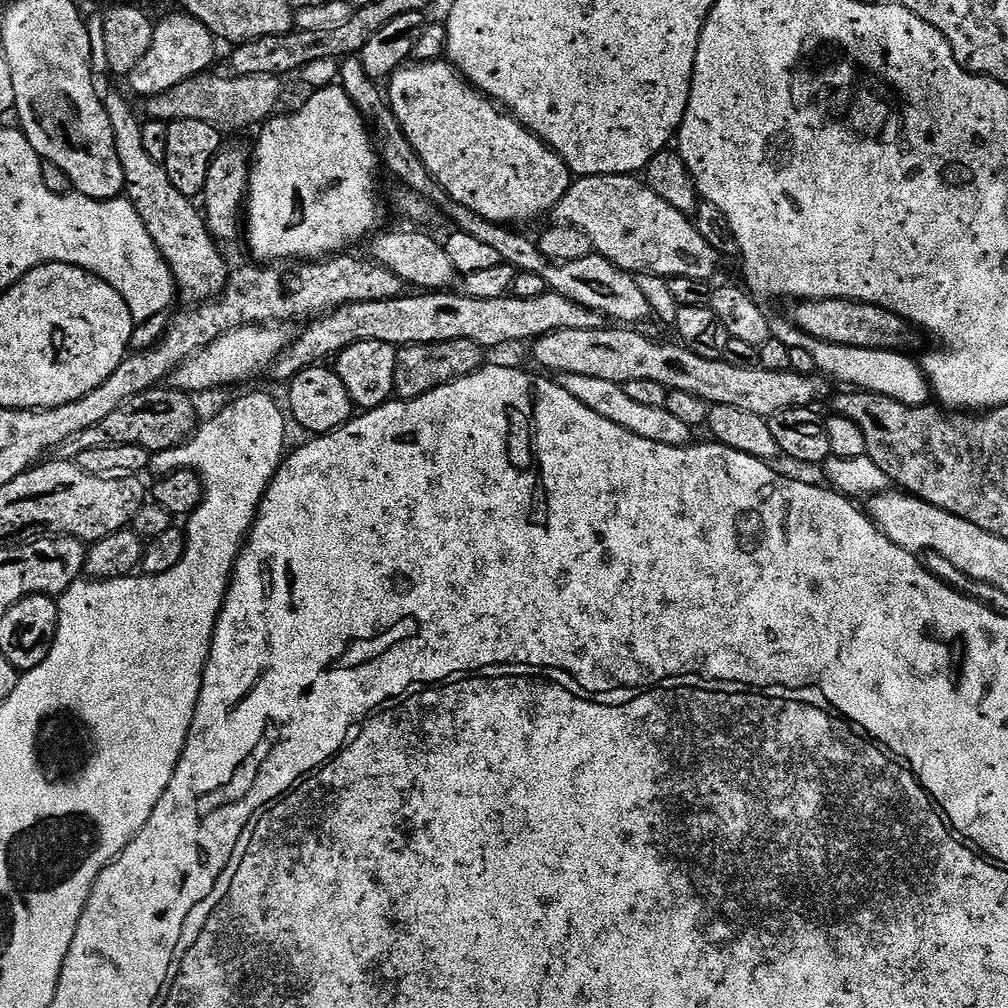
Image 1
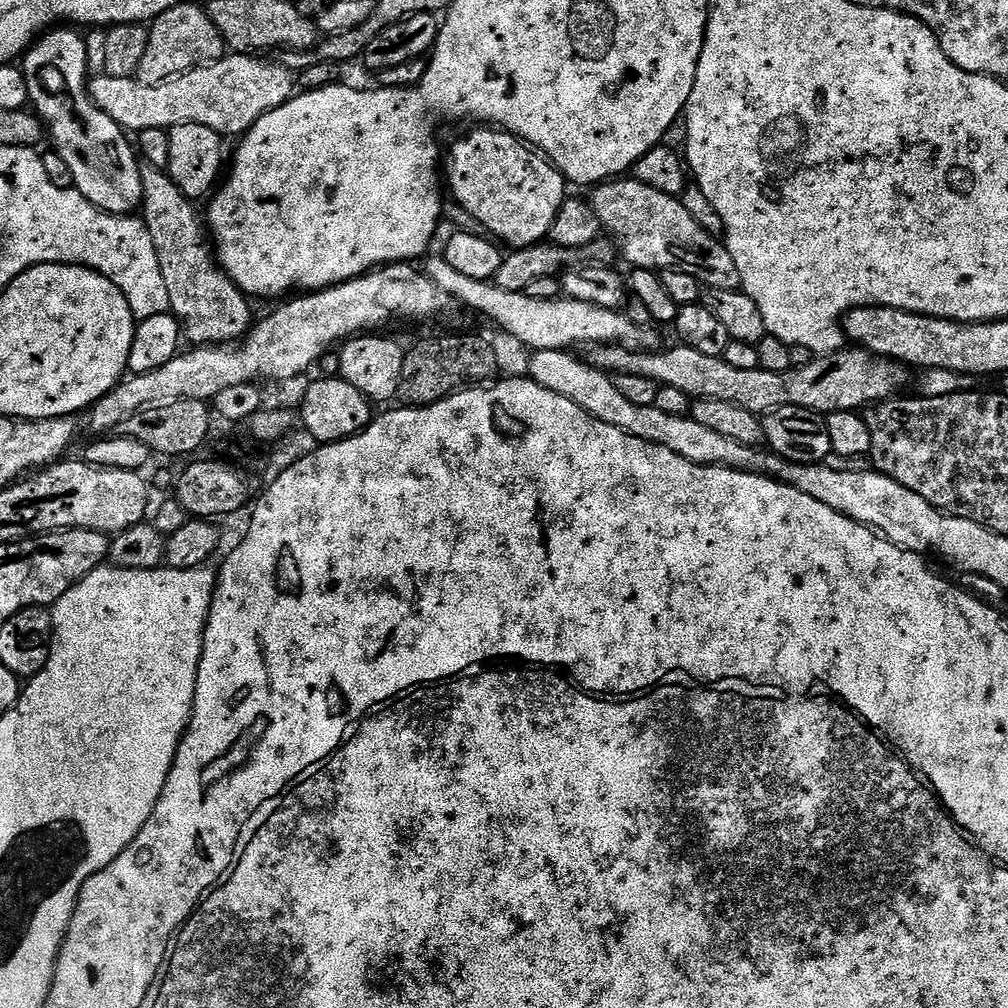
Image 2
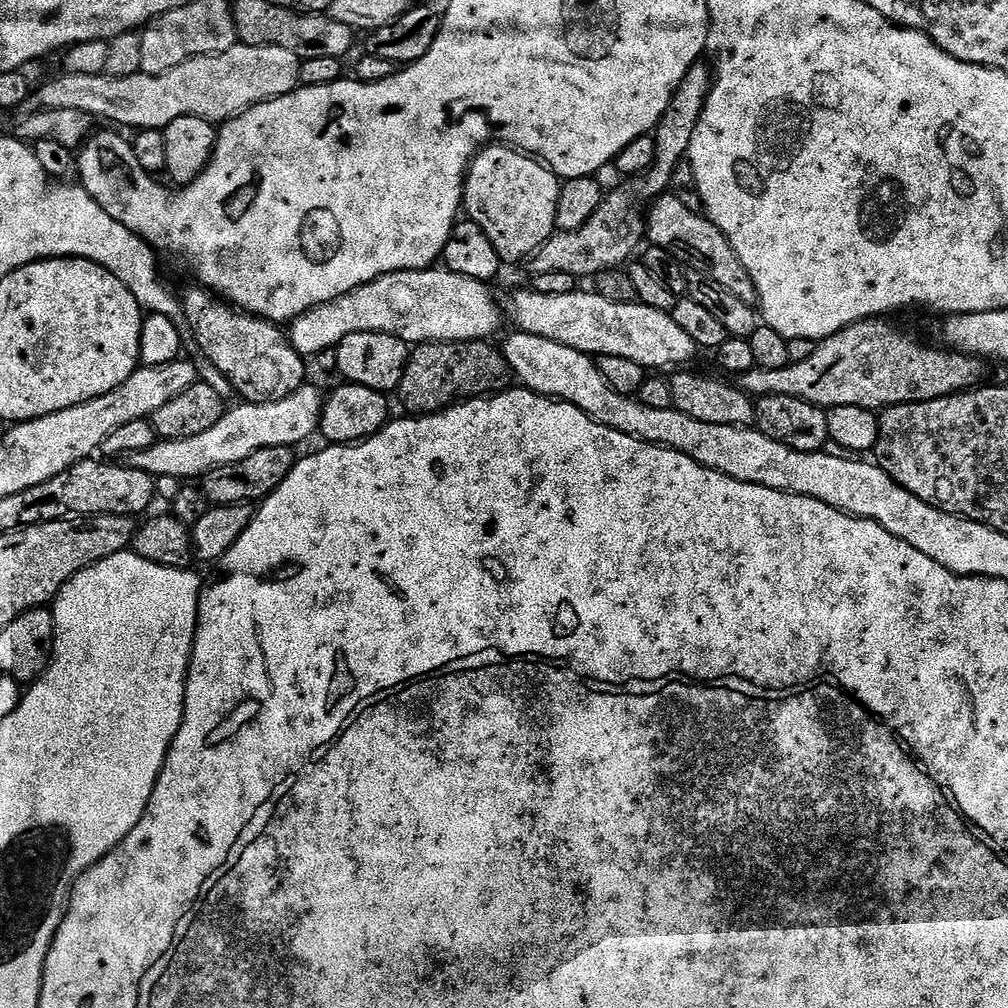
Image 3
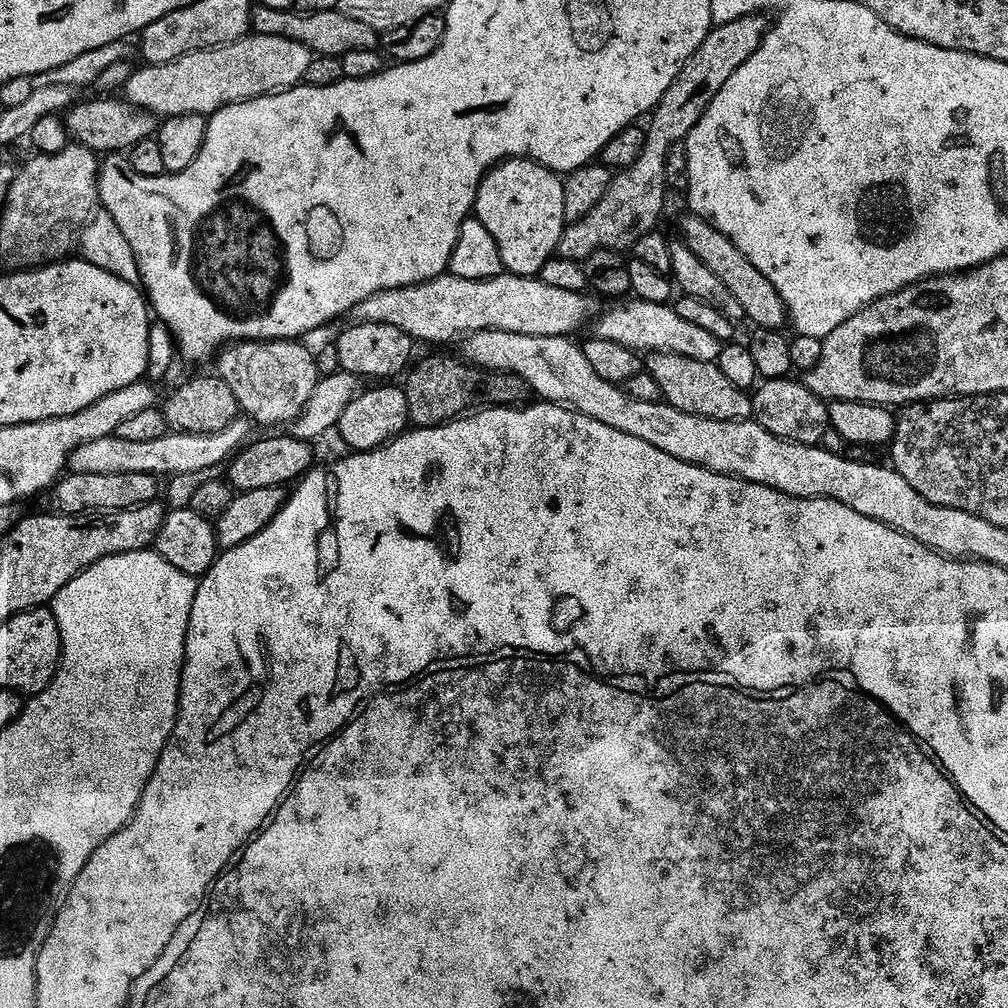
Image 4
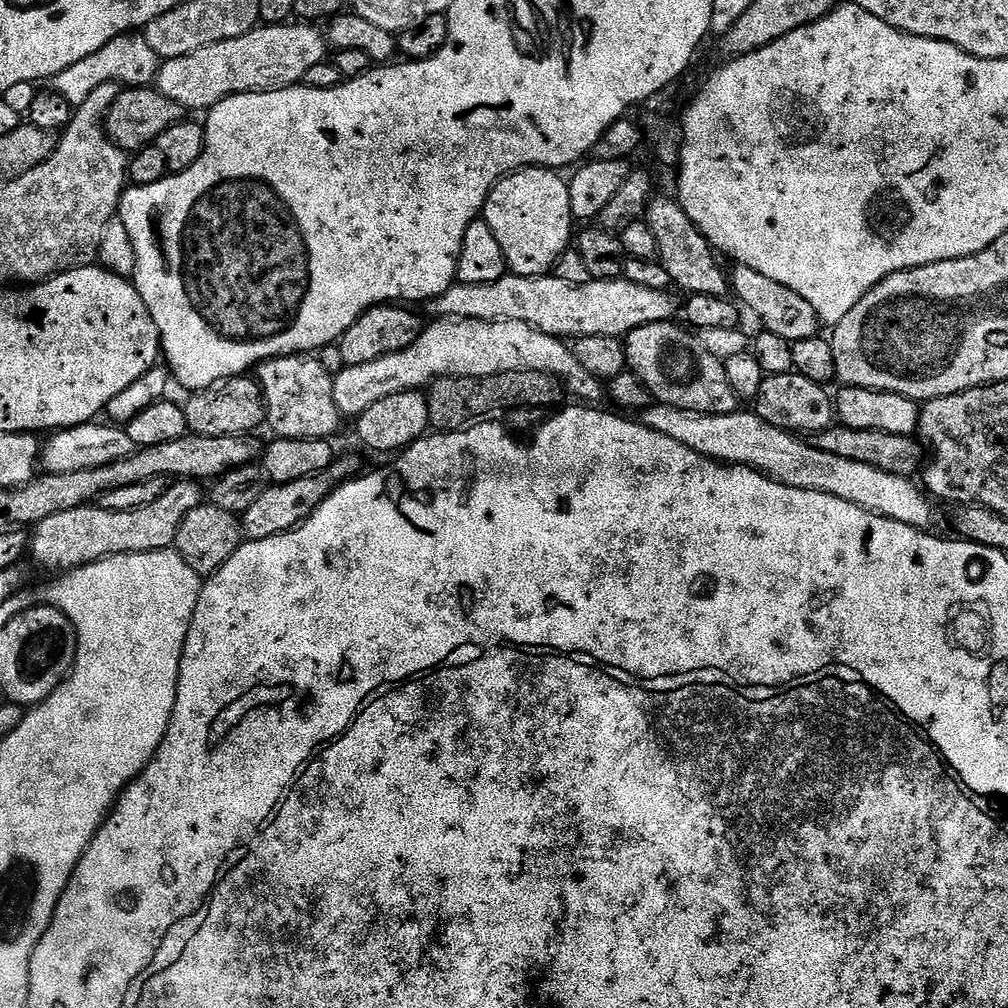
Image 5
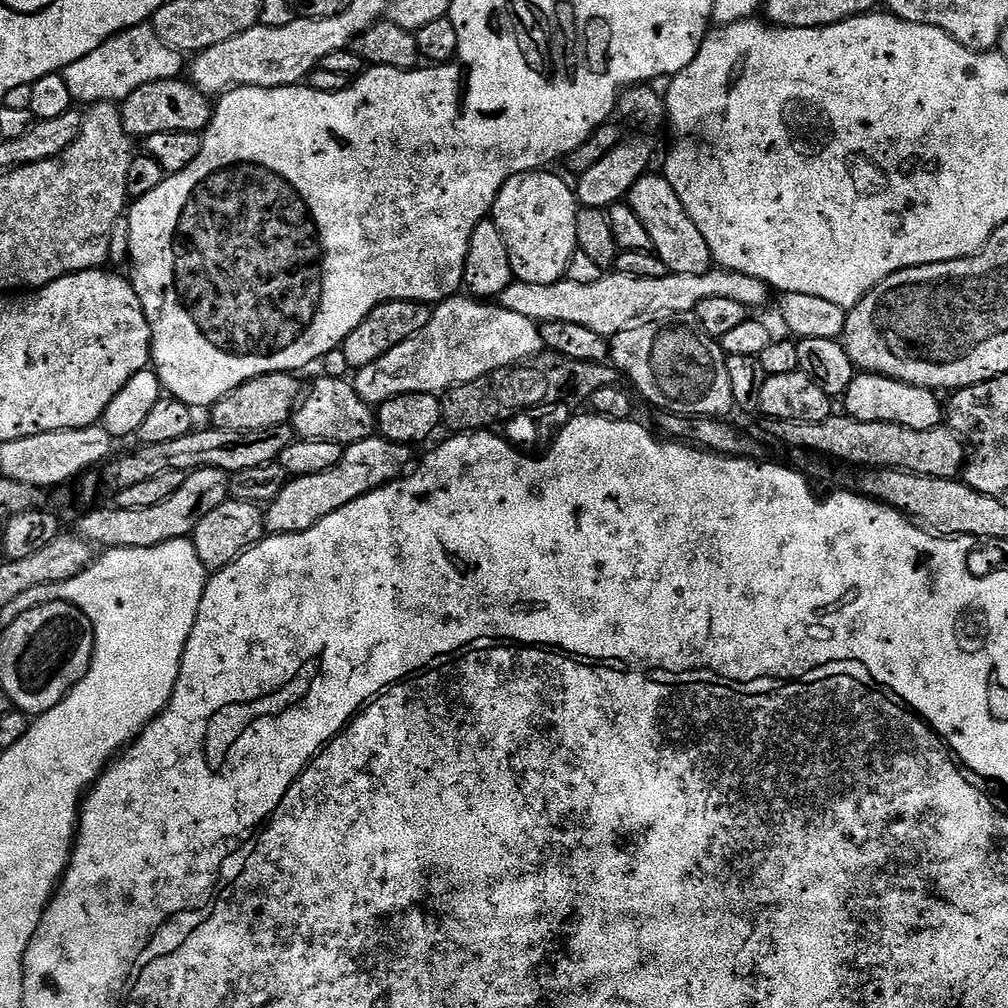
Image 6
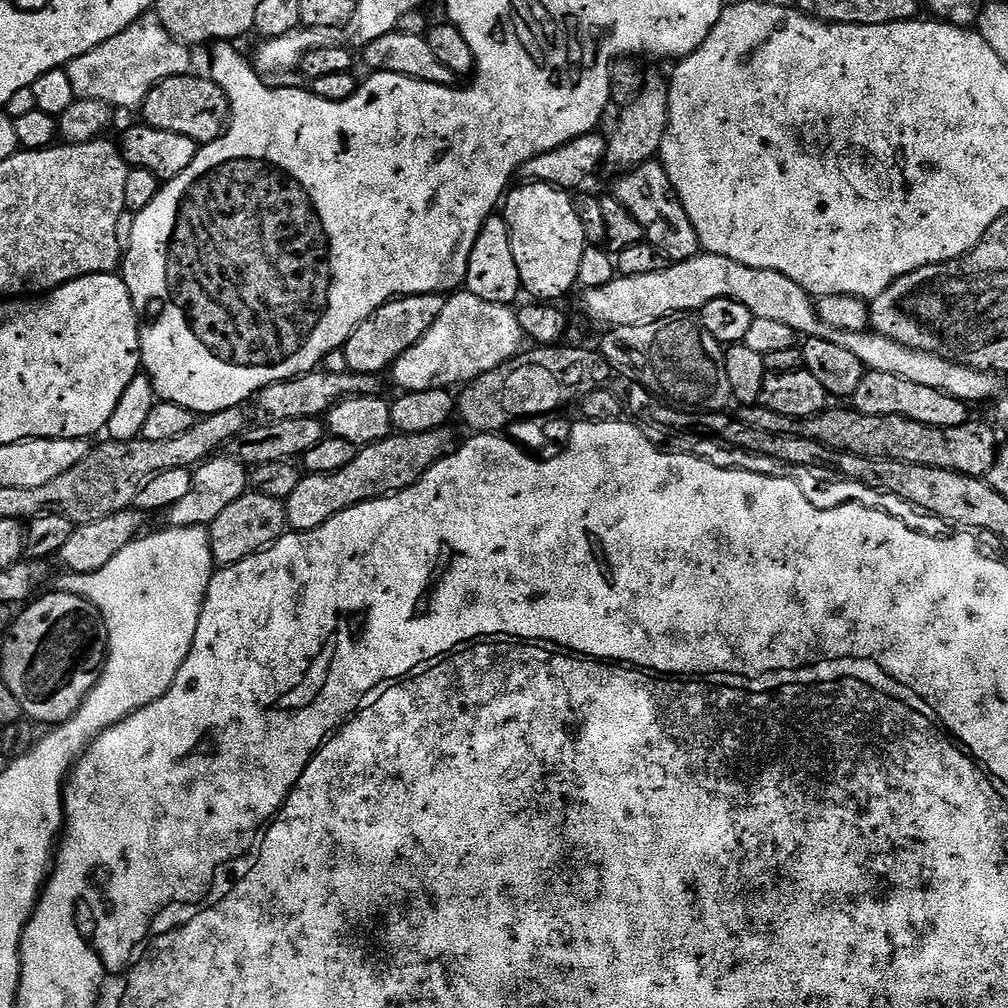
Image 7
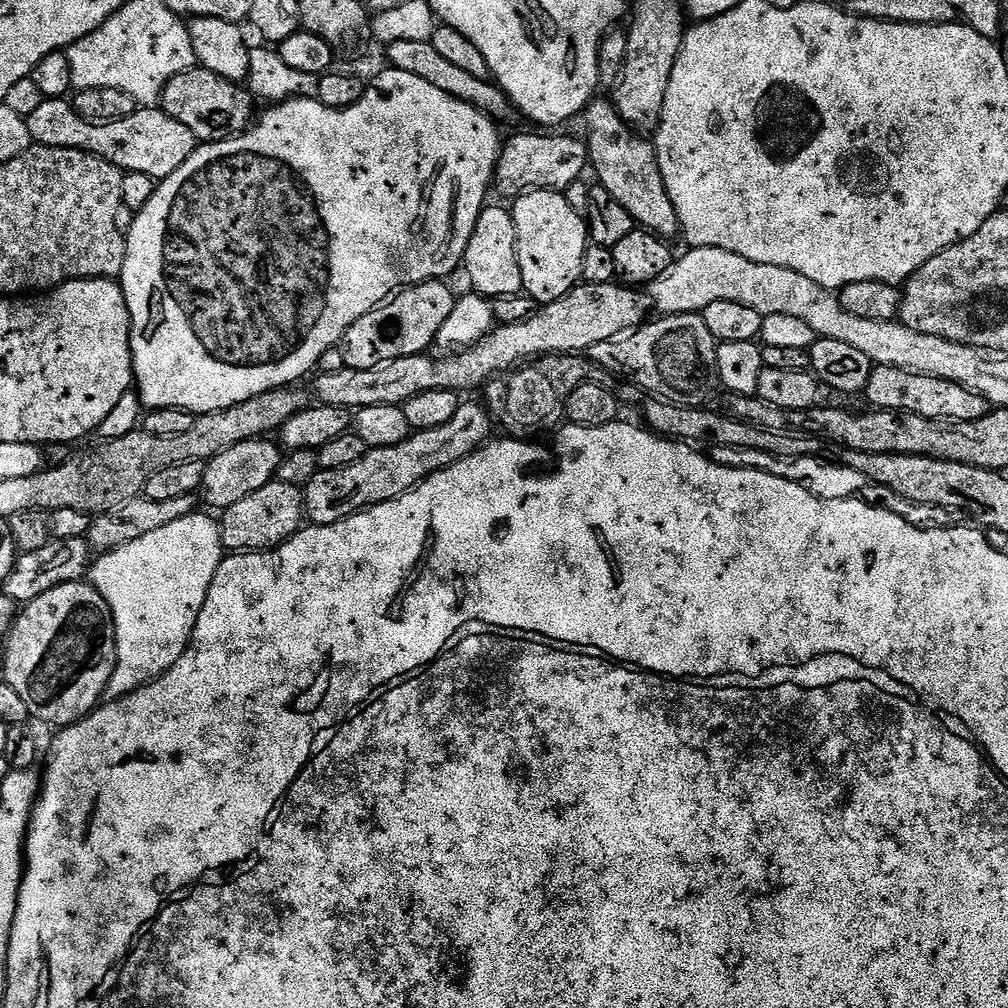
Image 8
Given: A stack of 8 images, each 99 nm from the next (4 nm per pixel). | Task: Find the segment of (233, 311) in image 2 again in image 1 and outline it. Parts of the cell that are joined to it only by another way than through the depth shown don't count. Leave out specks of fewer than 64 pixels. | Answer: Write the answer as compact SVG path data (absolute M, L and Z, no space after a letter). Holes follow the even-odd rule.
M120 92L105 95L103 101L106 114L110 118L110 130L114 130L114 146L118 150L118 162L122 162L123 195L132 203L134 210L138 210L138 218L142 218L142 222L146 222L146 230L150 230L150 238L154 238L162 258L170 266L179 299L182 298L186 302L185 305L188 306L198 306L216 299L228 284L230 267L228 268L223 254L220 253L221 245L212 237L204 212L197 205L195 208L192 205L195 203L190 197L181 194L174 186L174 182L170 182L170 174L166 174L163 164L154 162L154 158L150 158L150 154L147 153L142 143L144 124L136 117L131 102Z

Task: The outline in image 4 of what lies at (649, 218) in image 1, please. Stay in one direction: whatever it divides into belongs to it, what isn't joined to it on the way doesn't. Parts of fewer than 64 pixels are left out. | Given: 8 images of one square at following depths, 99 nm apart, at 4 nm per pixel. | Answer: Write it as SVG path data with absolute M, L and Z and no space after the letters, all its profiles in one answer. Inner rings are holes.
M685 214L680 220L680 232L682 242L694 254L698 254L698 258L702 258L702 262L706 262L706 266L710 266L710 270L719 280L730 289L730 294L734 294L734 298L738 298L738 306L742 306L745 317L750 321L753 320L753 325L756 328L774 328L777 330L783 329L786 324L786 309L782 298L778 294L778 290L774 290L774 286L770 283L763 274L758 271L749 260L746 254L742 254L742 250L738 250L734 246L734 242L730 242L728 236L720 233L715 226L710 222L706 222L701 216Z

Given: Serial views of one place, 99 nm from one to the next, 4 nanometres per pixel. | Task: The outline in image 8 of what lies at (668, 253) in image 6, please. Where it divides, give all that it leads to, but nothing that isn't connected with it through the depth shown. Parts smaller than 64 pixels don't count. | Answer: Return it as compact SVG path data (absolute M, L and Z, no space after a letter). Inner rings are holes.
M593 99L583 113L582 120L588 123L588 159L591 171L596 171L599 187L610 190L622 206L632 215L641 229L661 238L669 238L681 231L680 219L670 202L666 182L662 182L662 170L658 170L655 143L647 135L633 128L611 99Z

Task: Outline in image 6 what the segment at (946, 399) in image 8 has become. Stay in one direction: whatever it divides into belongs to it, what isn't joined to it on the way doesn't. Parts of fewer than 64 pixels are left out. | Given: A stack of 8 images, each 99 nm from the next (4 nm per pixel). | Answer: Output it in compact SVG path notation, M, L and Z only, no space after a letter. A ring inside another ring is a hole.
M861 371L844 391L843 411L858 422L890 422L898 426L910 426L910 430L934 430L946 420L946 408L937 393L930 388L922 388L880 376L877 372Z

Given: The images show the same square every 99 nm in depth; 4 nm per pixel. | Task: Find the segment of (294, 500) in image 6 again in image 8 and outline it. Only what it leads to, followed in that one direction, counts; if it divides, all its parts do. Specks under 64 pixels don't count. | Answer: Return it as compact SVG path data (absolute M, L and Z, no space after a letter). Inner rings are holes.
M464 402L458 414L454 414L454 418L450 418L450 422L443 426L434 426L434 430L425 432L413 431L398 445L369 448L361 460L354 462L354 466L316 472L314 478L310 478L310 482L302 489L307 519L313 525L333 524L355 512L362 512L406 494L429 476L454 466L454 462L483 448L493 439L492 424L494 417L483 403Z

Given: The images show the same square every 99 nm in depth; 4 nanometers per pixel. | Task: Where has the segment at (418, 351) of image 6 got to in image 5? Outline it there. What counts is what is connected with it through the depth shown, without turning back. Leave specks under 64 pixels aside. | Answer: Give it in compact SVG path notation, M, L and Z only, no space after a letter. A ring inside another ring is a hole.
M451 318L433 319L433 324L423 329L417 340L410 346L403 348L401 352L388 354L378 358L374 362L362 362L362 366L344 366L341 372L335 373L333 382L333 402L337 404L337 410L341 417L355 418L360 416L374 402L382 402L382 398L390 398L390 394L402 394L424 390L431 385L433 380L442 376L469 376L482 379L483 376L495 376L507 372L545 372L547 376L555 376L557 380L566 382L569 393L577 396L580 402L600 402L606 396L606 388L602 381L590 374L590 370L578 363L574 358L571 347L561 337L551 336L526 322L514 322L513 320L453 320Z

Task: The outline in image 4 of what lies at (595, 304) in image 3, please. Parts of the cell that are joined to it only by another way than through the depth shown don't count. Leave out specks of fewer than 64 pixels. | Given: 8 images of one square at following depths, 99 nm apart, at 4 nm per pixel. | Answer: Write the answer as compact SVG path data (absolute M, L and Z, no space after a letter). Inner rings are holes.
M633 299L631 303L624 304L621 308L610 309L597 322L595 339L618 342L618 346L626 346L641 354L673 352L679 356L694 358L698 362L717 363L725 345L718 338L714 338L714 334L686 322L686 318L676 313L675 307L667 304L651 304L637 299Z

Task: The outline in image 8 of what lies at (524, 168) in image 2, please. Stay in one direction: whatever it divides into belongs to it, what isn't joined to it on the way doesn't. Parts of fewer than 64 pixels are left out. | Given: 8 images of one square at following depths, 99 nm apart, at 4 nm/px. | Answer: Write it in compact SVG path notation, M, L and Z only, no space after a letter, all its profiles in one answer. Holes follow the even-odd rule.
M560 190L526 192L511 201L510 211L514 218L518 266L522 270L524 292L540 306L562 299L582 280L582 258L590 243L585 217L574 212L574 207L570 206Z

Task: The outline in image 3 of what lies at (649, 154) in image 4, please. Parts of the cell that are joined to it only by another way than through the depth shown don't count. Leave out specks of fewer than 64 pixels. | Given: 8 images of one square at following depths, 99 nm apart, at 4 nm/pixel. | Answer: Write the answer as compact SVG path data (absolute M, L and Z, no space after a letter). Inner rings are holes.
M704 62L696 63L688 71L686 78L682 78L682 86L678 86L674 94L672 105L666 110L666 114L662 114L656 127L656 161L652 167L640 176L620 182L624 184L618 185L613 192L609 191L598 210L594 210L590 222L586 222L586 226L573 232L557 231L552 235L530 258L532 276L570 274L577 278L595 278L602 272L623 269L633 259L631 256L635 254L636 247L638 252L646 240L646 209L669 191L675 168L686 160L690 138L694 138L694 130L698 127L698 118L706 106L713 79L709 65L707 68Z

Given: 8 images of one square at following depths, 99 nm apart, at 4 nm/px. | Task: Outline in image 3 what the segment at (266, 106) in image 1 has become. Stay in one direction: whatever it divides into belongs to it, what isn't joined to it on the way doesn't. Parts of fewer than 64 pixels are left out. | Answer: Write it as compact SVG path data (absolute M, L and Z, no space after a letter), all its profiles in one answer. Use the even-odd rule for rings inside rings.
M236 43L230 50L213 56L196 56L161 76L136 72L126 78L107 74L64 72L33 91L30 104L36 110L82 110L87 116L105 116L121 129L163 130L174 118L197 116L220 126L259 104L277 100L301 87L300 59L282 46L250 46Z

